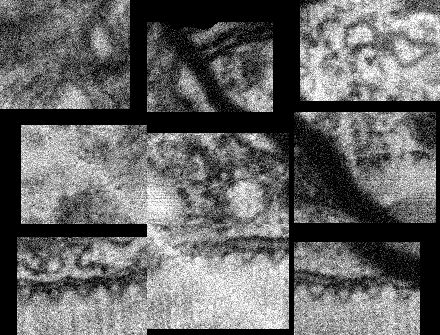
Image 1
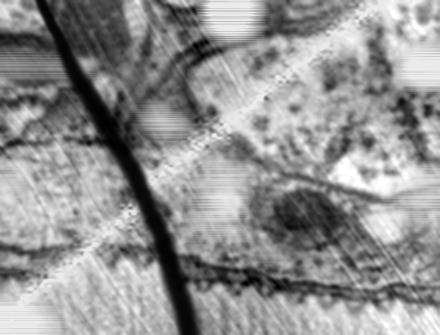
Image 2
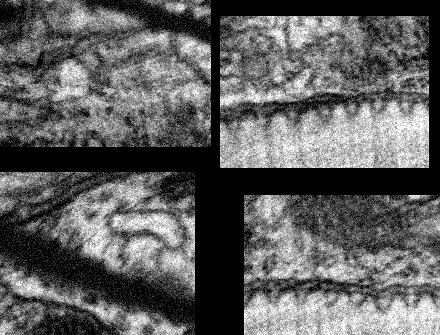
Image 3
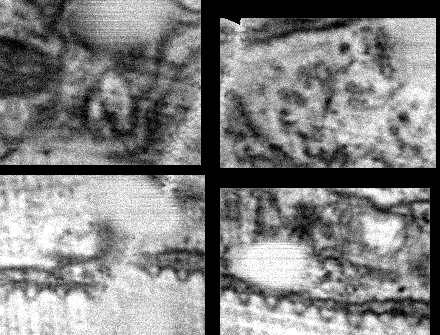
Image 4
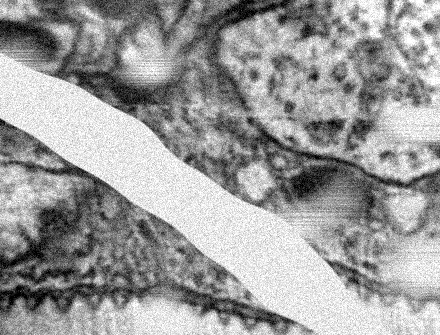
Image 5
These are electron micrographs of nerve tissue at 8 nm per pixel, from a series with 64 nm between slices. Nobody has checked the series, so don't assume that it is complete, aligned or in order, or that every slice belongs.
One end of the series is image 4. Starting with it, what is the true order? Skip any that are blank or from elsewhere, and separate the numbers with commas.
4, 2, 5, 1, 3

